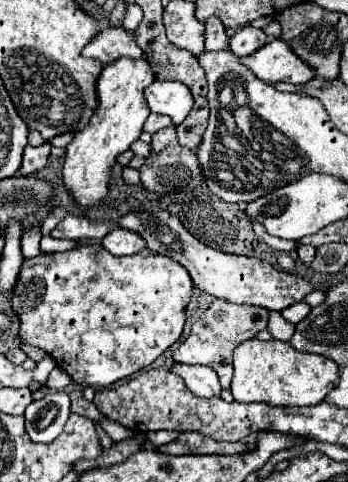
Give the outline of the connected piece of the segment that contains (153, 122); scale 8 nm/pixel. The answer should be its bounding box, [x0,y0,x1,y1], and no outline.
[143,113,173,133]

